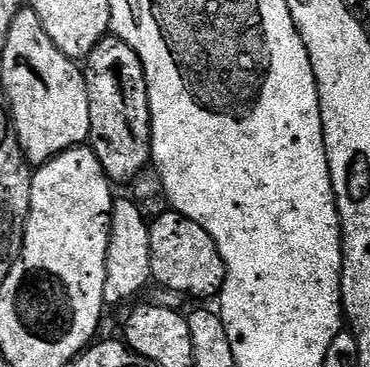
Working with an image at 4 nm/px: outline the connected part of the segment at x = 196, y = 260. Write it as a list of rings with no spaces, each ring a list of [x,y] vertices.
[[[165,210],[162,216],[152,217],[149,225],[151,234],[151,270],[153,280],[161,283],[167,292],[178,292],[183,298],[189,296],[216,297],[225,285],[225,263],[207,230],[199,222],[191,222],[183,214]]]

